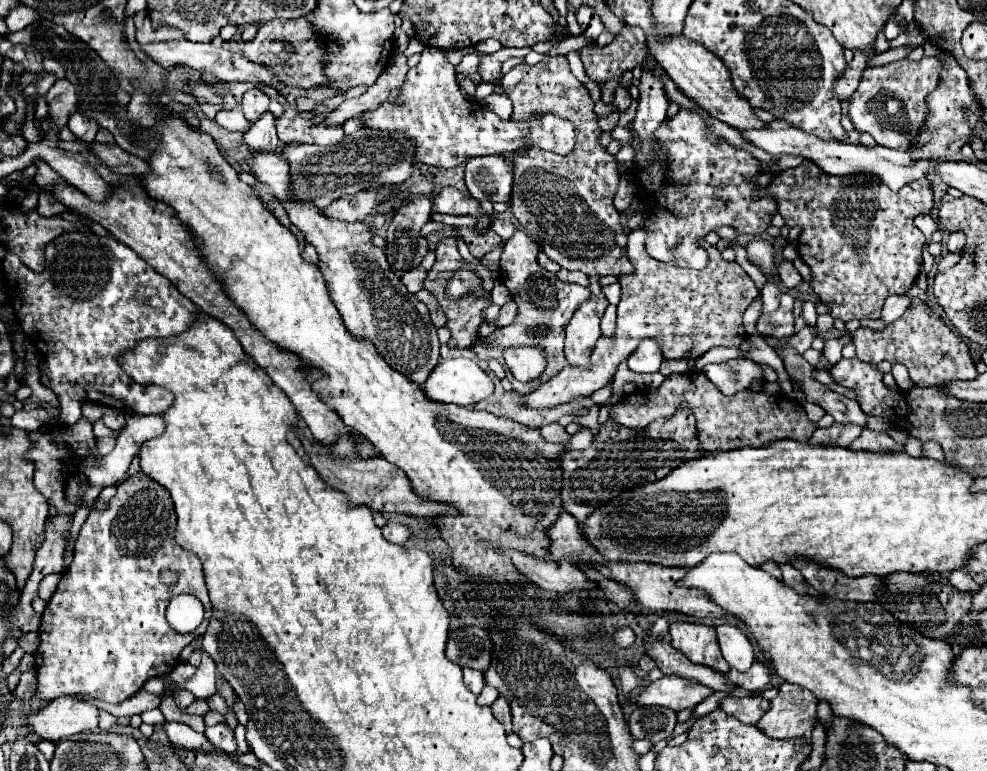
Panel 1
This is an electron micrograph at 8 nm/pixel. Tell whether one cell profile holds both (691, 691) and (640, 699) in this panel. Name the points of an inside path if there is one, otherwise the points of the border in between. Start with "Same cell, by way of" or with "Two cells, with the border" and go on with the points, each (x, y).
Same cell, by way of (665, 697)

